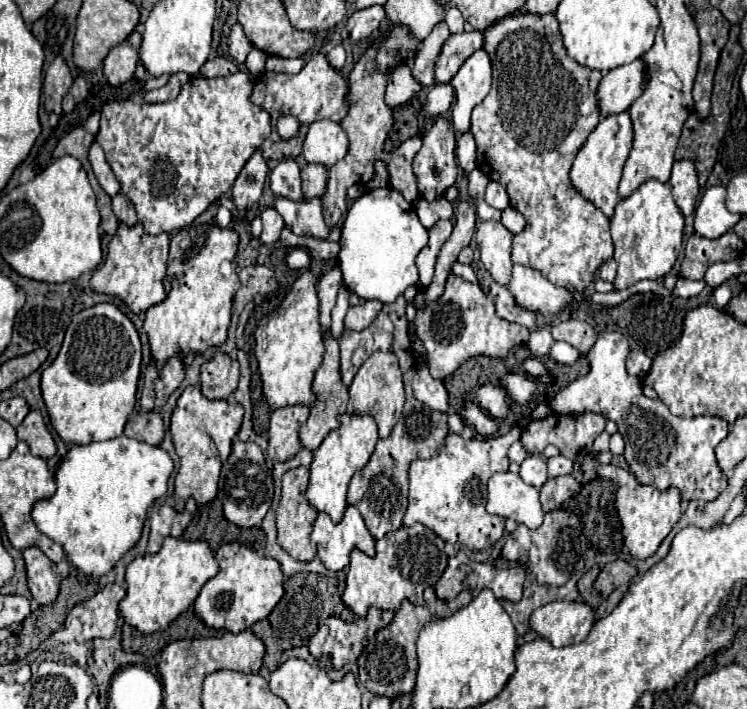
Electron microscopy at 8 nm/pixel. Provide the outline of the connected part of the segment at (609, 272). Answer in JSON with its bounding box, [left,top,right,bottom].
[599,258,617,282]

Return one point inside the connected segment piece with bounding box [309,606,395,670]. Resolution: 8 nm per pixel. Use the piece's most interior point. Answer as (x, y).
(342, 642)

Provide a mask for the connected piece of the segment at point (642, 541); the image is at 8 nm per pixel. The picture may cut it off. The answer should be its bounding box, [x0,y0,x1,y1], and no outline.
[597,464,681,560]

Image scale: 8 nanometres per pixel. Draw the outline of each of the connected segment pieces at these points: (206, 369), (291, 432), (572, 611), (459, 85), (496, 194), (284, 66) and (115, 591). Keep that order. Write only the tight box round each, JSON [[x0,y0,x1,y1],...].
[[201,352,239,400],[267,406,307,462],[529,600,595,648],[451,50,491,134],[485,182,509,210],[265,56,303,72],[65,584,125,642]]

